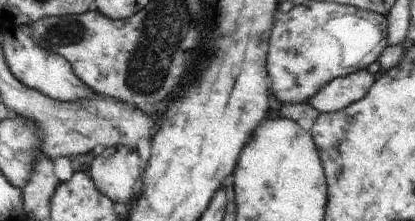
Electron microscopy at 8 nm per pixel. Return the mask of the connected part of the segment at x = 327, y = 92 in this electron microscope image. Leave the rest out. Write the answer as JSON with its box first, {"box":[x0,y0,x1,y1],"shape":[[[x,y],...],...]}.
{"box":[307,69,377,113],"shape":[[[365,69],[335,78],[329,84],[325,84],[311,100],[308,100],[307,106],[315,112],[319,110],[320,113],[343,110],[361,100],[373,86],[376,77],[377,75]]]}

